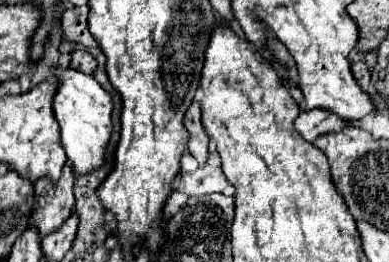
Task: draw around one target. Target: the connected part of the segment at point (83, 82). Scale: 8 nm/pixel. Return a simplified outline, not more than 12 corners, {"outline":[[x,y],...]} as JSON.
{"outline":[[51,67],[53,113],[75,171],[103,163],[111,95],[77,69]]}

